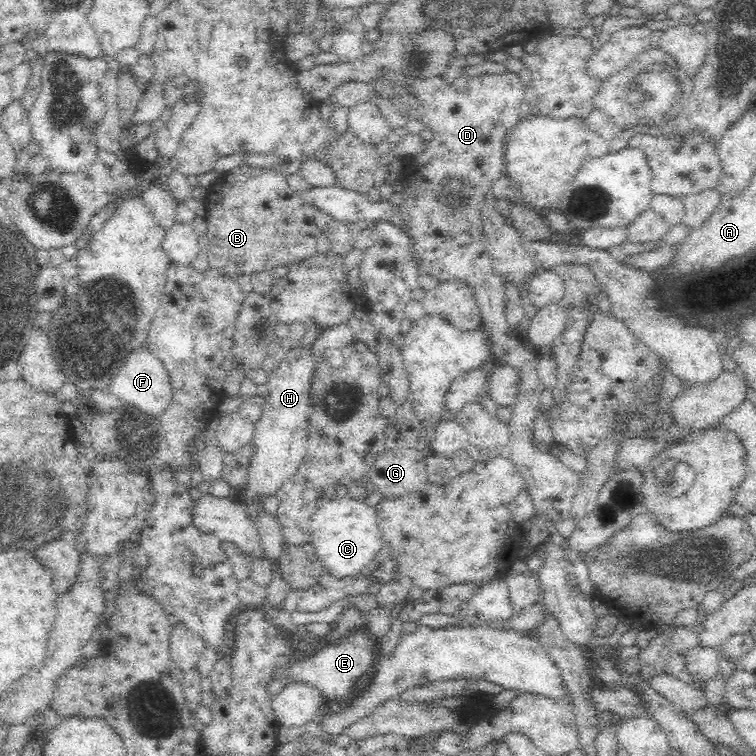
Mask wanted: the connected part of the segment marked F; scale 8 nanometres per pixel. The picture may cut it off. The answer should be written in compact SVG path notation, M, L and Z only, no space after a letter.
M147 346L137 348L128 355L124 365L118 370L118 374L110 383L110 392L117 398L125 400L129 407L139 408L142 412L148 412L152 416L162 416L168 405L172 402L173 390L170 383L170 375L165 364L156 358Z

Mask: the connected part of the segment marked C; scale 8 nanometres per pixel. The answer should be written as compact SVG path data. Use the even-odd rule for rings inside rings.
M349 496L331 501L320 501L317 511L312 515L310 543L315 556L334 579L352 578L367 564L374 561L384 539L379 527L377 512L360 499Z

